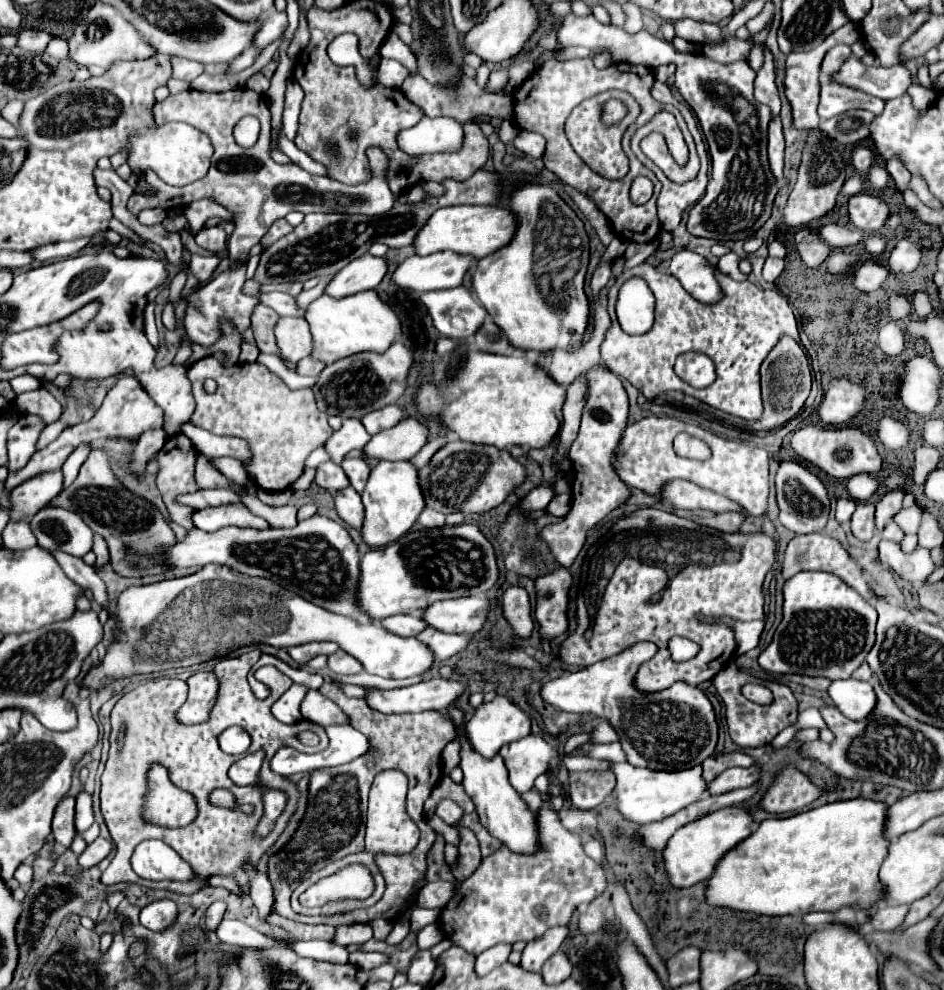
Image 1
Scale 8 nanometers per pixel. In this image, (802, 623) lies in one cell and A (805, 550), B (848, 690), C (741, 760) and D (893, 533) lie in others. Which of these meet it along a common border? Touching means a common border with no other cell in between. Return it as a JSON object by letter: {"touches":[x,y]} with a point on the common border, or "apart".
{"A":{"touches":[836,576]},"B":{"touches":[841,678]},"C":"apart","D":"apart"}

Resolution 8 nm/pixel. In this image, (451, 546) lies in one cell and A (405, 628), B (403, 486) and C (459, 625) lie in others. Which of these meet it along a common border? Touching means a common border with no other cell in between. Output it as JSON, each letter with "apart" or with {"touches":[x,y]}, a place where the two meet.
{"A":{"touches":[400,613]},"B":{"touches":[394,541]},"C":{"touches":[451,598]}}

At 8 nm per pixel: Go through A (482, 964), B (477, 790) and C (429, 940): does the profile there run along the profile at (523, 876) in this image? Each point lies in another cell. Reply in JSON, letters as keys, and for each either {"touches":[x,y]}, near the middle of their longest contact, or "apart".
{"A":{"touches":[494,945]},"B":{"touches":[537,841]},"C":{"touches":[441,929]}}

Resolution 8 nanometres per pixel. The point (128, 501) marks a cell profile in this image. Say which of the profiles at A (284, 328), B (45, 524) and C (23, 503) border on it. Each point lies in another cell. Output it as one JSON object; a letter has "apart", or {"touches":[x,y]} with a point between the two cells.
{"A":"apart","B":{"touches":[75,513]},"C":{"touches":[54,497]}}

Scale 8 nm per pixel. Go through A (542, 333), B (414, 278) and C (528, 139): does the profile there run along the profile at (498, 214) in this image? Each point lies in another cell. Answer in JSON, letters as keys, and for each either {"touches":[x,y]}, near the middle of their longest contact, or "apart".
{"A":{"touches":[511,238]},"B":{"touches":[449,250]},"C":"apart"}

